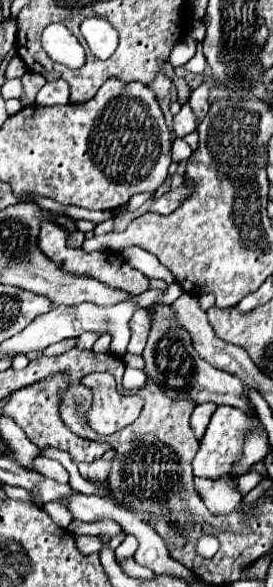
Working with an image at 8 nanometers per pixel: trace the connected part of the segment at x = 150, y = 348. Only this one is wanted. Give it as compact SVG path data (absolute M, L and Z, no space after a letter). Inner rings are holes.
M155 304L151 308L155 308L155 316L151 322L153 330L149 332L149 340L143 350L145 374L151 380L155 380L155 384L159 384L159 388L163 388L163 392L167 392L167 396L173 396L173 400L183 398L183 400L195 400L195 404L201 404L201 402L227 404L227 406L235 406L247 414L253 414L249 398L243 390L243 384L237 380L237 376L231 376L229 372L223 372L223 370L211 366L195 352L191 338L187 336L187 332L181 326L177 326L169 306Z

